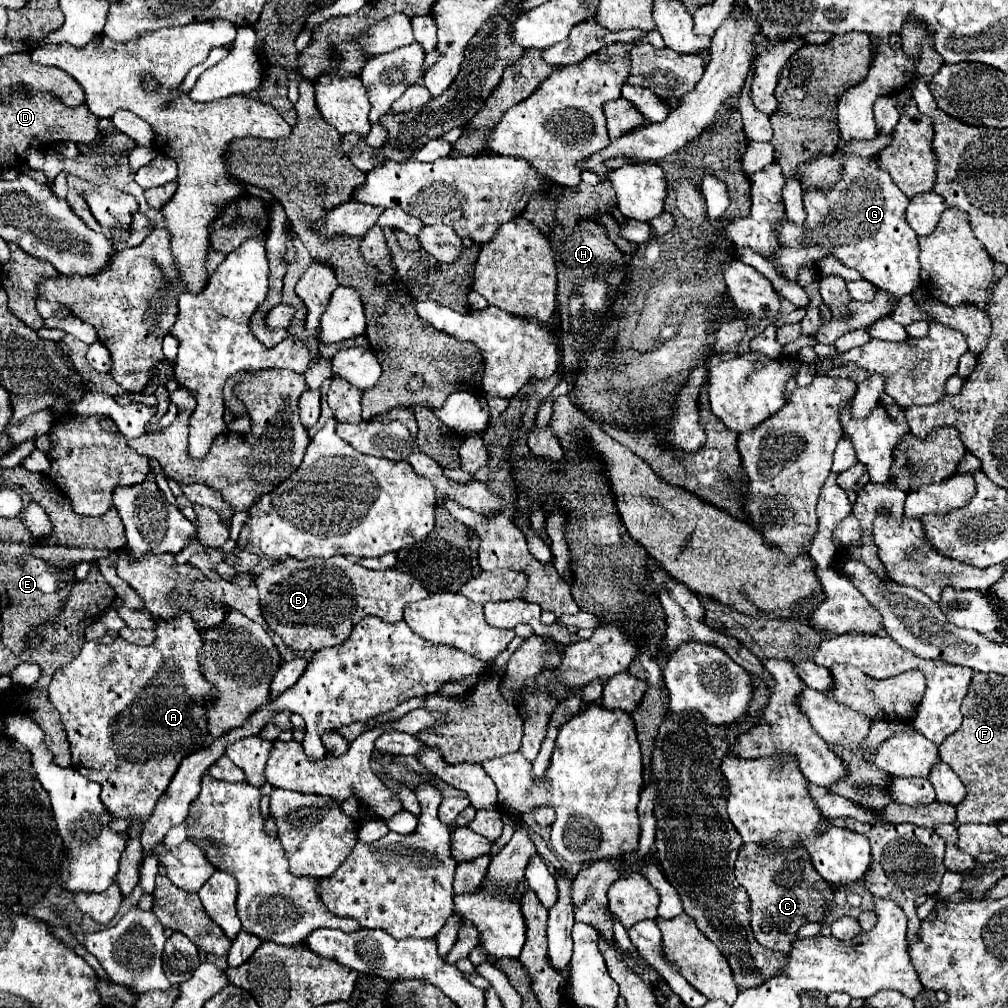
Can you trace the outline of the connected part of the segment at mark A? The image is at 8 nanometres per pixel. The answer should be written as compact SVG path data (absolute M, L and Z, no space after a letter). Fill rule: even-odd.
M182 612L172 620L158 620L156 616L154 620L156 620L154 644L136 646L124 642L124 638L116 638L110 646L84 642L80 656L76 656L76 660L60 668L48 686L50 702L62 714L62 722L68 732L72 768L78 770L84 778L98 782L102 786L100 800L112 814L112 818L130 820L128 844L126 850L122 852L120 870L116 874L116 882L124 896L128 896L138 882L138 864L142 856L140 846L142 824L152 814L160 794L166 792L182 758L186 758L192 750L202 748L208 736L204 698L212 686L204 680L198 668L196 658L202 644L194 620L192 616L188 616L188 612Z

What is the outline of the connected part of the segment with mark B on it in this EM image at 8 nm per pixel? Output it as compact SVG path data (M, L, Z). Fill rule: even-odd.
M344 556L332 558L284 558L256 578L262 616L288 648L296 652L316 652L348 640L352 628L364 616L378 616L396 624L402 620L406 604L426 598L430 592L406 572L368 570Z

